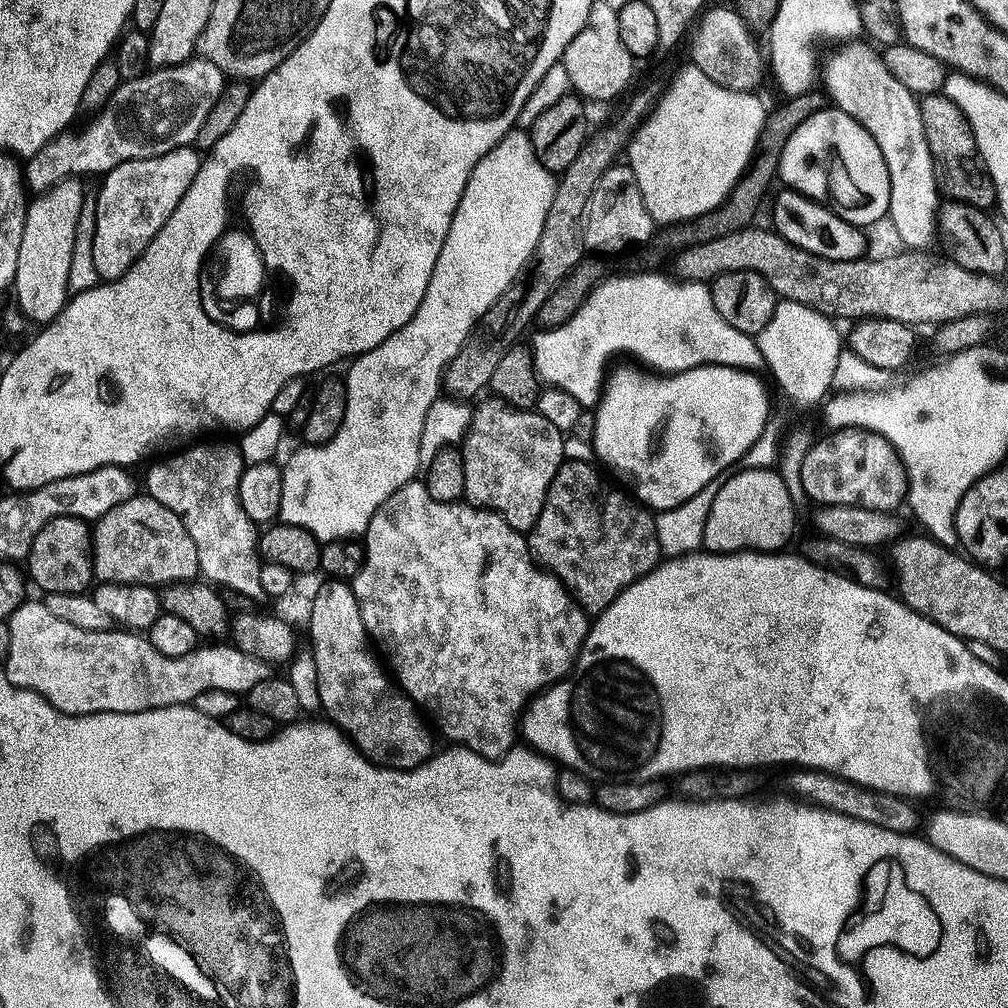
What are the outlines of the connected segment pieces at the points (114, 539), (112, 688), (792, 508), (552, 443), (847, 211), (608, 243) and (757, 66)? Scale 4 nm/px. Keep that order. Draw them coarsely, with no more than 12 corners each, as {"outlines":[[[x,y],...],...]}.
{"outlines":[[[132,496],[93,529],[96,580],[178,586],[201,575],[173,511]],[[25,602],[8,680],[67,716],[248,696],[271,665],[186,658],[132,630],[78,630]],[[775,469],[717,489],[703,549],[783,551],[797,505]],[[475,405],[463,499],[528,534],[566,462],[536,410]],[[825,107],[794,130],[779,179],[861,230],[890,176],[858,121]],[[631,166],[586,202],[589,253],[649,244],[658,231]],[[730,8],[693,31],[693,67],[732,92],[766,74],[755,35]]]}

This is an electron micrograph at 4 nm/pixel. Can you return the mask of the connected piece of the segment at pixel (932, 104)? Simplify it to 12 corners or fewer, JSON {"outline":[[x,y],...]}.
{"outline":[[920,100],[926,142],[949,201],[997,207],[995,183],[963,111]]}

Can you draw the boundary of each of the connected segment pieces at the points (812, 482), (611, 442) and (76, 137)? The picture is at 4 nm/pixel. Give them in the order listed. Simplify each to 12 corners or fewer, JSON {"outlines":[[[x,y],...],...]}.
{"outlines":[[[860,428],[815,441],[802,462],[813,505],[890,513],[908,472]],[[739,368],[615,369],[597,456],[659,514],[769,427]],[[193,58],[123,81],[29,157],[44,195],[197,143],[226,89]]]}

